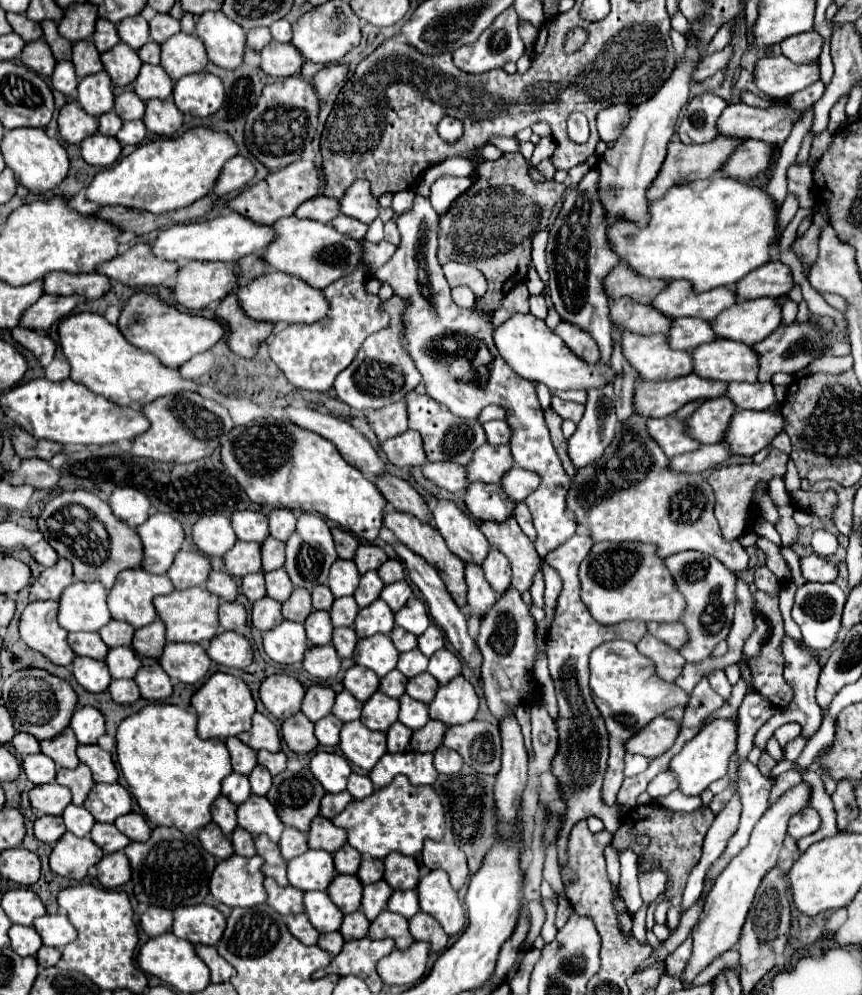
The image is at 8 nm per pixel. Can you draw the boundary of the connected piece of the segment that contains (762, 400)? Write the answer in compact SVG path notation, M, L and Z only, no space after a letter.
M730 382L726 388L726 398L734 402L736 410L768 410L776 404L770 382Z

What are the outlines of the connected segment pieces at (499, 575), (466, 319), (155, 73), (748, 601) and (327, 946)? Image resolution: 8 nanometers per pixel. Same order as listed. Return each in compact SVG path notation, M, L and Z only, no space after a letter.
M494 546L490 548L488 558L482 564L482 570L496 594L504 594L510 588L510 564L506 562L506 556L498 552Z
M416 194L414 206L396 218L396 226L402 238L400 246L390 262L378 268L376 278L388 282L394 288L394 294L410 300L410 306L404 314L404 342L408 352L424 378L428 396L446 404L452 414L478 420L482 408L488 404L500 404L506 408L506 420L512 426L512 456L520 468L540 476L540 486L526 498L526 504L532 512L534 528L538 532L534 542L536 552L544 558L550 550L558 548L574 536L576 522L566 514L564 498L570 486L570 478L564 472L562 462L552 446L544 422L544 412L536 396L536 384L514 374L498 354L492 340L494 326L490 312L466 310L454 304L442 266L436 260L438 214L430 206L430 198Z
M142 64L142 70L136 78L136 94L148 102L152 98L160 98L166 100L172 96L172 80L166 74L166 70L162 70L162 66L154 66L154 64Z
M740 578L736 584L736 610L734 610L734 622L728 634L728 654L724 656L726 666L732 662L740 660L744 640L752 634L754 630L754 616L752 616L752 606L754 598L748 590L748 584Z
M340 932L322 934L322 936L320 936L320 940L318 940L318 946L320 946L322 950L330 952L332 956L336 956L336 954L342 950L342 946L344 946L344 938L342 938L342 934L340 934Z

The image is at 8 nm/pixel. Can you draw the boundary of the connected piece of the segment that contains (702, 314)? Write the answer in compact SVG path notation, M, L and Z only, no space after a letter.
M674 280L668 282L668 286L660 294L656 294L650 304L668 318L694 316L702 320L714 320L734 302L738 302L738 298L730 288L714 288L708 292L694 294L690 282Z

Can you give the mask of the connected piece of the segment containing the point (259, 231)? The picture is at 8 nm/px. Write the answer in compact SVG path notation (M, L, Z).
M230 212L226 216L218 216L204 222L186 222L186 224L174 224L158 234L158 238L152 242L152 252L156 258L178 262L178 260L200 260L200 262L226 262L232 264L238 258L244 258L248 254L260 254L272 240L274 230L270 226L258 226L252 220Z

